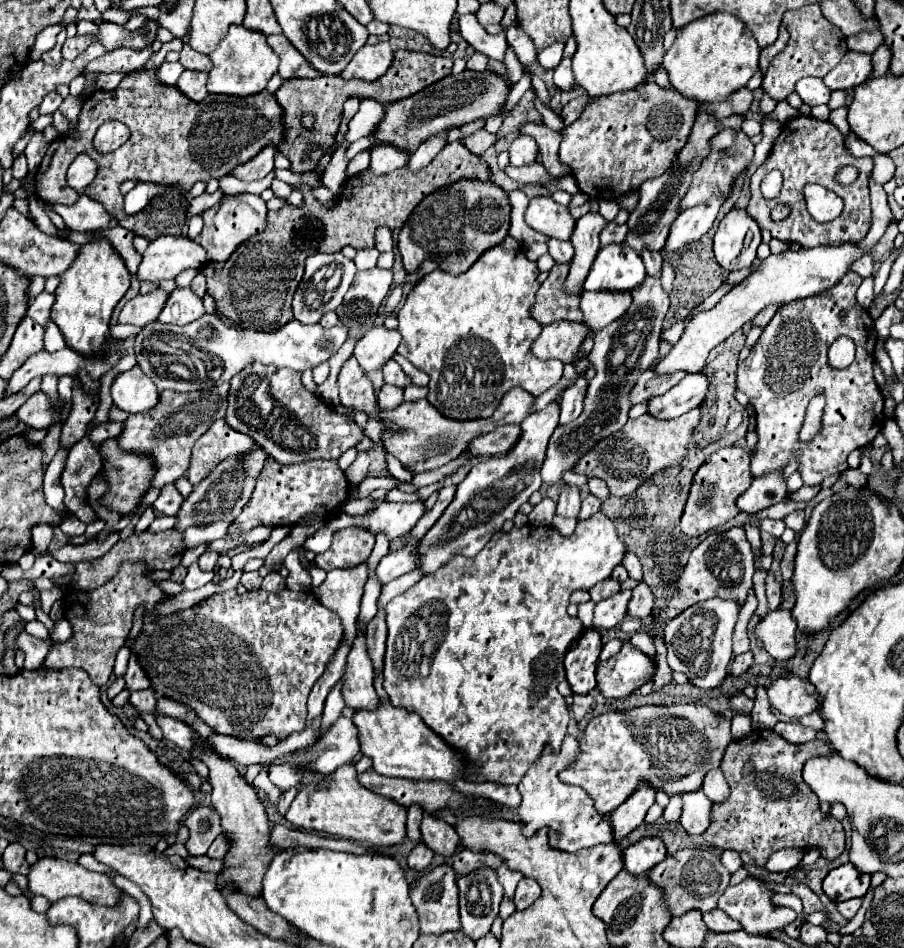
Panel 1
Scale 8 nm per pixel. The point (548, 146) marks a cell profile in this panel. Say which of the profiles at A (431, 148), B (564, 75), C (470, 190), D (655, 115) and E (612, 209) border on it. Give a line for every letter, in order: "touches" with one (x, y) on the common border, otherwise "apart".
A: apart
B: apart
C: apart
D: touches (559, 156)
E: apart

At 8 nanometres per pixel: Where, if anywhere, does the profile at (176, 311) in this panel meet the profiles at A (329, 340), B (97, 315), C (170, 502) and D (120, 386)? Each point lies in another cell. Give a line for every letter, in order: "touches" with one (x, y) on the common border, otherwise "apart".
A: touches (177, 324)
B: apart
C: apart
D: apart

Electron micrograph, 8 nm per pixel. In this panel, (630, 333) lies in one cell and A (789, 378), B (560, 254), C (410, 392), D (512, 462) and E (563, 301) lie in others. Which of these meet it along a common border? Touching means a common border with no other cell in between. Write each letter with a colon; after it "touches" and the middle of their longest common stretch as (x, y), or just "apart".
A: apart
B: apart
C: apart
D: touches (545, 454)
E: apart

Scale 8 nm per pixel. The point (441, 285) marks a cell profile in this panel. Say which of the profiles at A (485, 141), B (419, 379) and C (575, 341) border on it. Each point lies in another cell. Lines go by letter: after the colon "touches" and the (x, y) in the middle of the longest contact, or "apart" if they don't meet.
A: apart
B: touches (415, 367)
C: touches (541, 358)

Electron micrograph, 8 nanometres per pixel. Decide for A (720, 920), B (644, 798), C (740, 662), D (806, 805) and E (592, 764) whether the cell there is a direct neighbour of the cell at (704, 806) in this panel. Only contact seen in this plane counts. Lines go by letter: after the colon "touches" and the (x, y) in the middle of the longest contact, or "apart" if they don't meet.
A: apart
B: apart
C: apart
D: touches (710, 819)
E: touches (690, 791)

